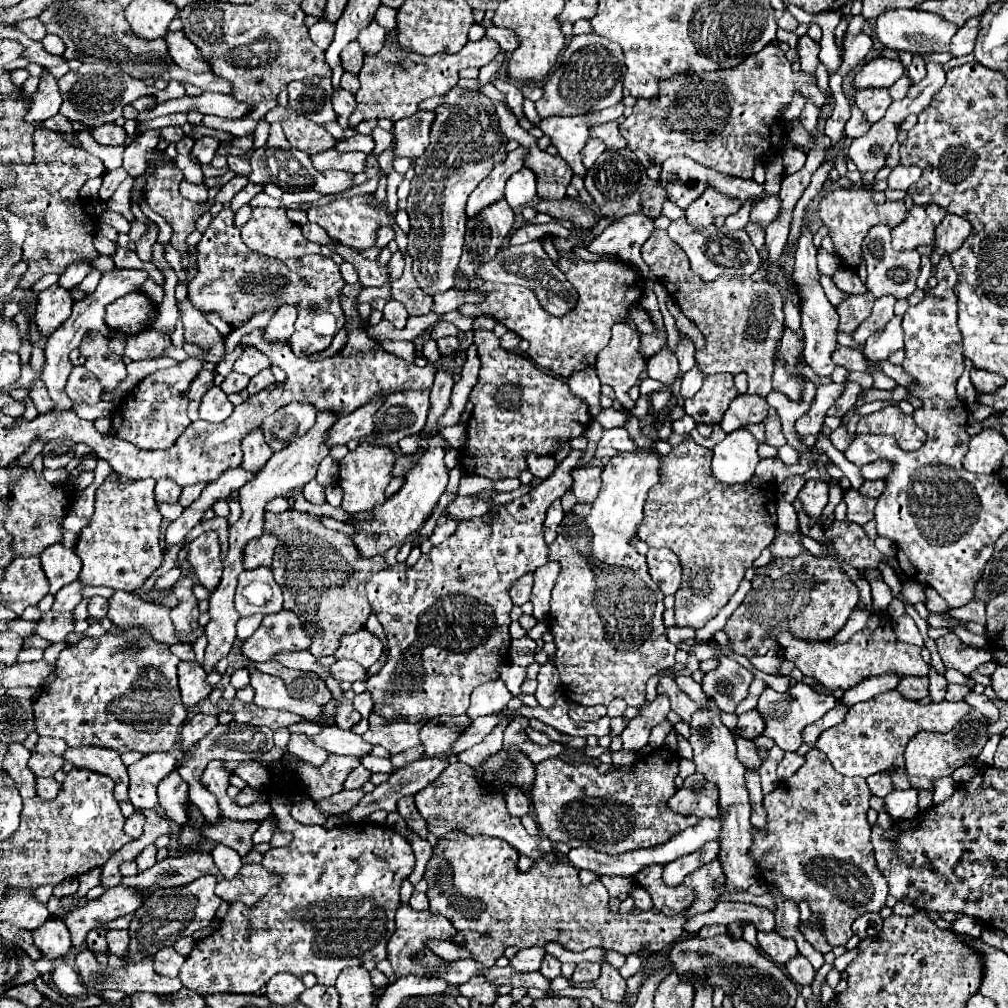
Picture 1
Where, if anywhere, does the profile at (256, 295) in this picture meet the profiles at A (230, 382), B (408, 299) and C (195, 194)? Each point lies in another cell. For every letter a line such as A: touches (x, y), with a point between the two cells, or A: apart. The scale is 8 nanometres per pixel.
A: apart
B: apart
C: apart

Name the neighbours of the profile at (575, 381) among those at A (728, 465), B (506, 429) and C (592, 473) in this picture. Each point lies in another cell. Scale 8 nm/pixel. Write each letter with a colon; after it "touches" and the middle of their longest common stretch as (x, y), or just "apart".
A: apart
B: touches (579, 396)
C: apart

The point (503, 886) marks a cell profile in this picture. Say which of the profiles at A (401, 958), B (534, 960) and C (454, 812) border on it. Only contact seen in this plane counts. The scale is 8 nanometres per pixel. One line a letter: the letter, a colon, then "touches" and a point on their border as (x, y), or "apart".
A: touches (450, 923)
B: touches (531, 947)
C: touches (483, 834)

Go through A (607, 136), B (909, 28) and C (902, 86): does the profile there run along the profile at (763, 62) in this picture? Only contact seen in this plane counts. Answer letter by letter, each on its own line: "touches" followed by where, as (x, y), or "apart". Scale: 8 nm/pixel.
A: touches (622, 136)
B: apart
C: apart

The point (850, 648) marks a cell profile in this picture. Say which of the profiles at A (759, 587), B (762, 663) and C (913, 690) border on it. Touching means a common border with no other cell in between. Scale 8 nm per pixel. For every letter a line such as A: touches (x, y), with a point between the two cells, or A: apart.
A: touches (797, 636)
B: touches (781, 651)
C: touches (913, 676)

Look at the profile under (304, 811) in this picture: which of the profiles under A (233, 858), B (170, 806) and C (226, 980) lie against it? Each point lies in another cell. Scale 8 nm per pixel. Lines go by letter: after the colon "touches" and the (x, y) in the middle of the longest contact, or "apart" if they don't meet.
A: apart
B: apart
C: touches (299, 821)

